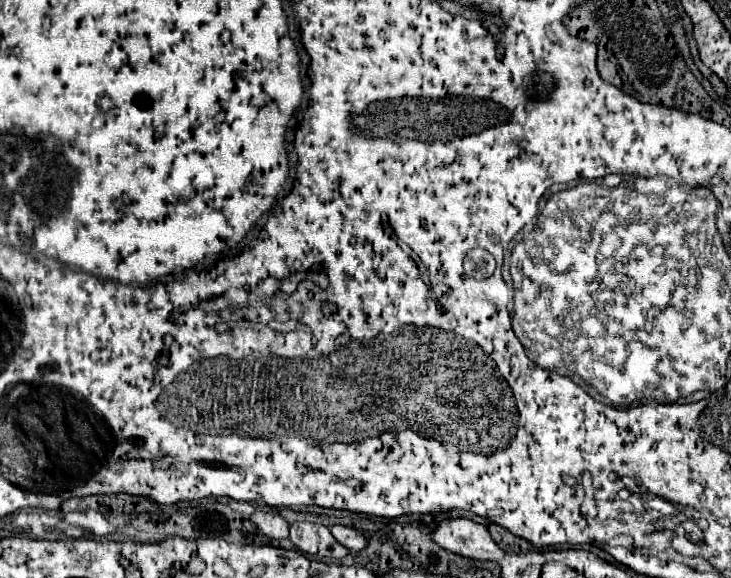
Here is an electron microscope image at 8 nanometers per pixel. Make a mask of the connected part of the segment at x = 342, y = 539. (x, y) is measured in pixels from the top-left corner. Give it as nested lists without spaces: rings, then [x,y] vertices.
[[[333,525],[331,527],[331,533],[333,537],[349,549],[349,553],[357,553],[357,551],[363,551],[367,547],[367,539],[363,537],[363,533],[359,533],[357,529],[353,527],[343,527],[343,525]]]

